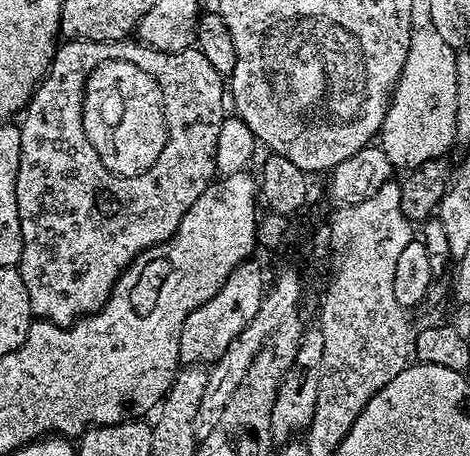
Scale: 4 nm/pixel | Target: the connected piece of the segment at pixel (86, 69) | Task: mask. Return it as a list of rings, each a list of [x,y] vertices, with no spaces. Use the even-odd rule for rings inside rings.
[[[127,38],[125,40],[66,40],[59,43],[58,49],[54,52],[54,57],[50,63],[50,68],[46,76],[34,89],[32,98],[26,103],[24,111],[20,116],[20,170],[16,174],[16,206],[20,214],[20,230],[22,231],[22,257],[16,265],[18,273],[24,278],[24,290],[28,290],[28,302],[31,313],[39,320],[51,320],[53,324],[69,326],[81,320],[84,316],[90,316],[93,312],[98,312],[106,305],[106,300],[110,297],[110,291],[114,289],[114,283],[120,278],[122,271],[128,267],[139,254],[148,250],[152,246],[162,244],[180,226],[188,206],[204,194],[204,190],[215,179],[218,171],[216,164],[216,144],[220,137],[220,126],[228,115],[228,92],[224,87],[224,77],[215,70],[208,58],[200,54],[197,46],[191,46],[179,52],[162,52],[159,48],[152,48],[149,44],[143,44],[137,38]],[[113,60],[123,60],[134,63],[141,70],[156,80],[163,92],[163,110],[166,115],[167,141],[160,151],[160,156],[148,170],[136,177],[118,177],[112,174],[101,164],[97,157],[96,150],[92,148],[91,142],[85,138],[82,129],[82,101],[85,98],[85,84],[90,72],[96,70],[102,63]]]

